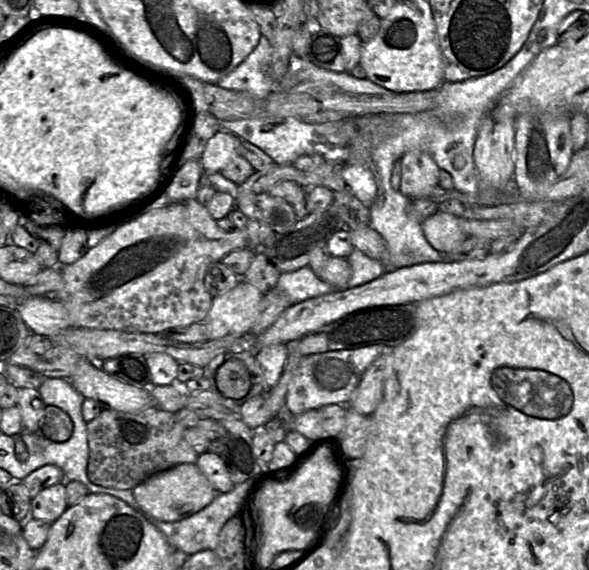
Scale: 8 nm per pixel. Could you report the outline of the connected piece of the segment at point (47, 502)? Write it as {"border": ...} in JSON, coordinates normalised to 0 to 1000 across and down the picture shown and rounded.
{"border":[[[102,846],[73,858],[53,875],[51,907],[90,918],[114,889],[110,847]]]}

